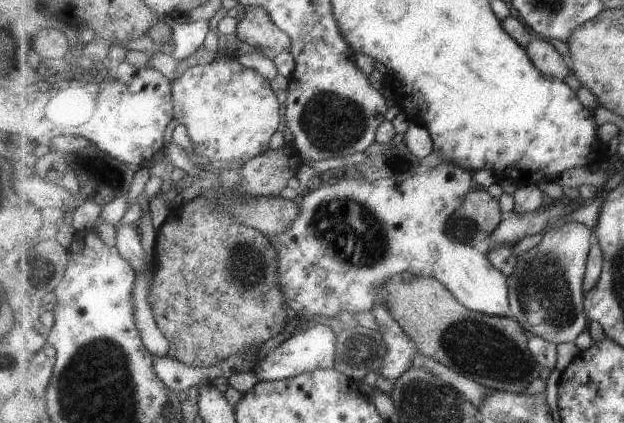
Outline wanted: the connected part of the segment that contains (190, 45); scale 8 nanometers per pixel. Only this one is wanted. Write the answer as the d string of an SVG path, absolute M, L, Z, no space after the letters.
M174 17L168 22L168 25L172 25L172 42L175 46L170 56L179 60L189 58L195 51L198 51L210 31L208 21L204 19L196 22L178 23Z

